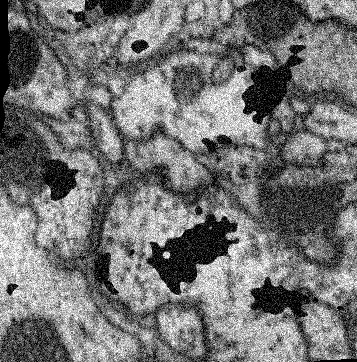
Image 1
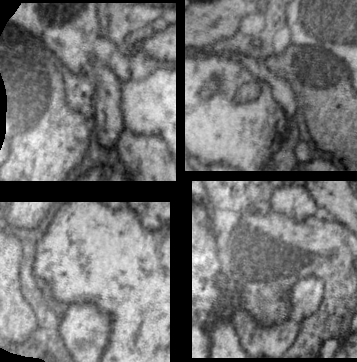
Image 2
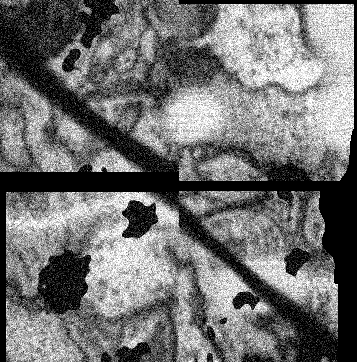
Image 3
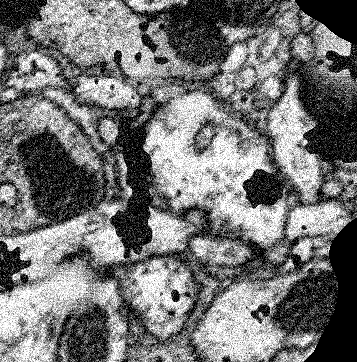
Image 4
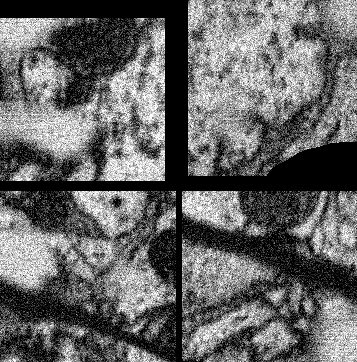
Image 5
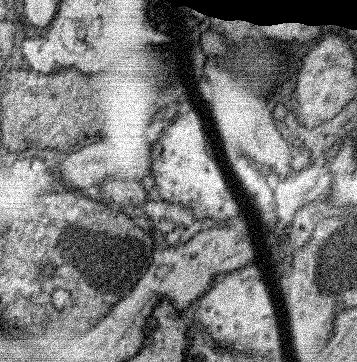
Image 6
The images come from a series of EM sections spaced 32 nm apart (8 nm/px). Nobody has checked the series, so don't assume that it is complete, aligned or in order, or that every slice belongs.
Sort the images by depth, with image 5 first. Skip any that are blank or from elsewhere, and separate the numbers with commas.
5, 1, 2, 3, 6, 4

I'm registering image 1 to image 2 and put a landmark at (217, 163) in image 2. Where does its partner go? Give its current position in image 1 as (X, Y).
(224, 150)

